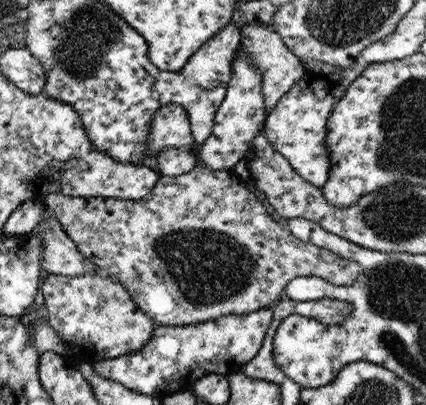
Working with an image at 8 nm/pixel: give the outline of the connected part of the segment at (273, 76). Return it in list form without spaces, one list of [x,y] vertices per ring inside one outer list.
[[[244,25],[239,33],[242,36],[240,51],[244,49],[249,52],[251,63],[261,72],[263,84],[263,97],[265,102],[265,114],[277,103],[277,100],[284,96],[298,81],[305,75],[303,62],[286,48],[279,34],[276,34],[270,27]]]

